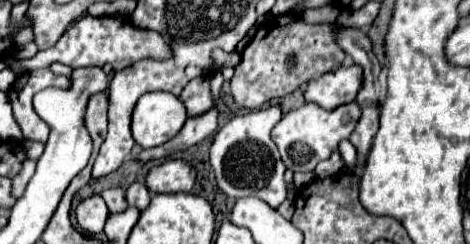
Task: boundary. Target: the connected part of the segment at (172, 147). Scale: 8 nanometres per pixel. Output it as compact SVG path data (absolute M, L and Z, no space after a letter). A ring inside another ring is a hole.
M212 107L208 109L206 113L202 113L202 117L190 117L184 127L180 129L180 133L160 145L160 147L152 147L152 149L142 149L136 159L142 159L142 161L152 161L152 159L160 159L160 157L168 157L172 153L178 153L178 151L184 151L196 143L200 143L202 139L210 137L218 127L218 111Z

